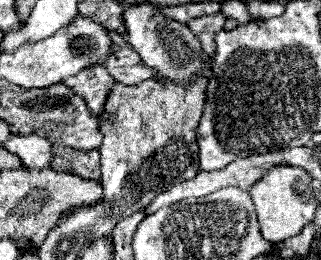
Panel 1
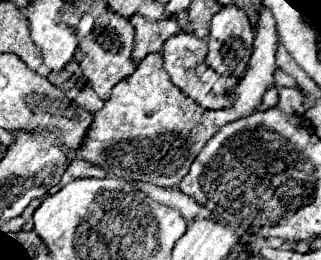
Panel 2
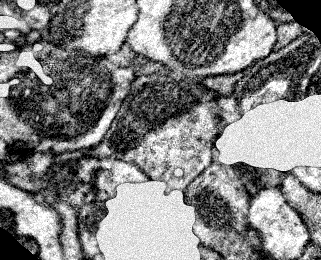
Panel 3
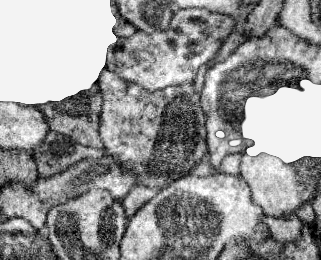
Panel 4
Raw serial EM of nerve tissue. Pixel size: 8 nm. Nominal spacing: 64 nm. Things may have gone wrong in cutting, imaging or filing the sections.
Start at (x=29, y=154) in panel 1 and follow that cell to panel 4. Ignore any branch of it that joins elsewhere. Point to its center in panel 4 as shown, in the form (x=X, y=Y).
(x=4, y=125)

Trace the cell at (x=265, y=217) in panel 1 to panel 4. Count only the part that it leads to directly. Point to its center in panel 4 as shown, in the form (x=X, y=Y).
(x=284, y=173)

